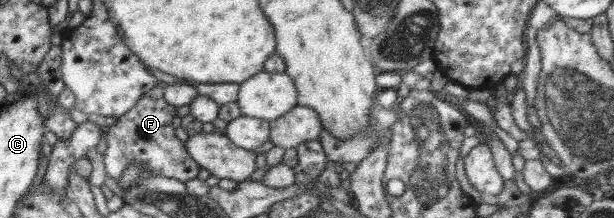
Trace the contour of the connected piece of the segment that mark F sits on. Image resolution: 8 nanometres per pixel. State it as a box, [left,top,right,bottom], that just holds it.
[102,86,201,183]

